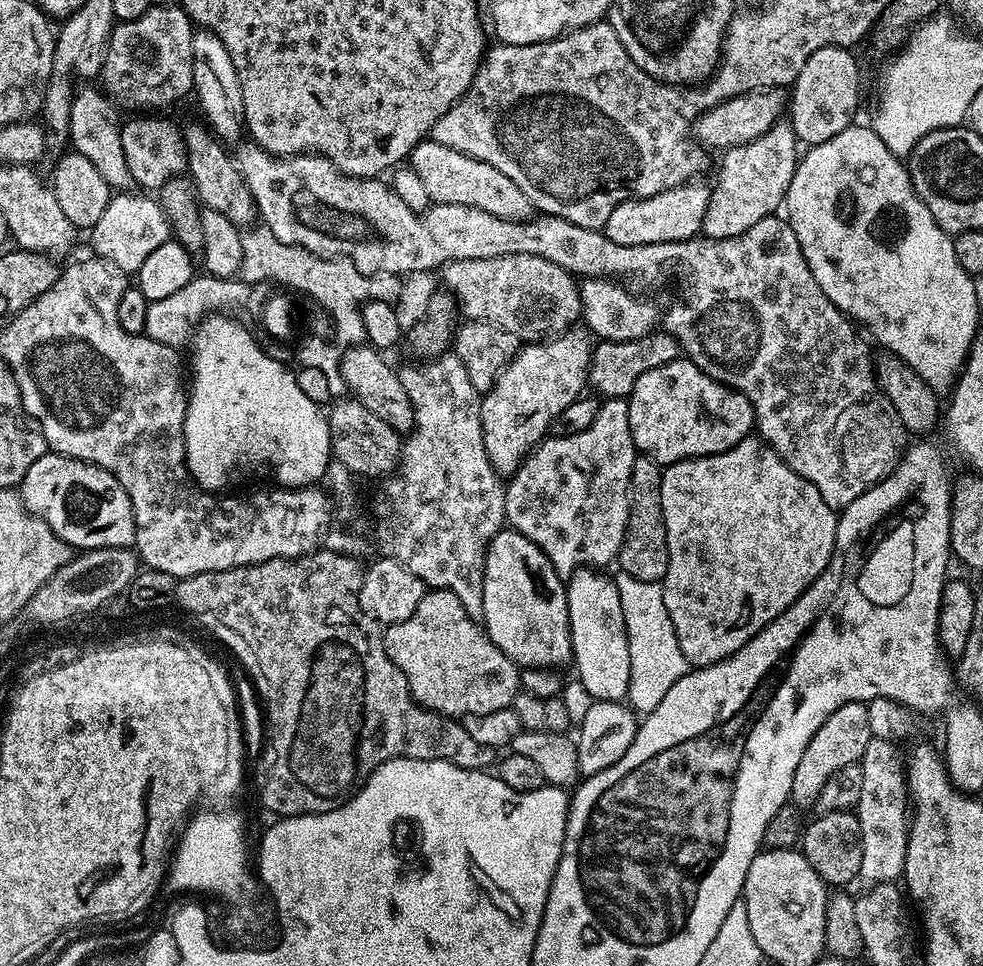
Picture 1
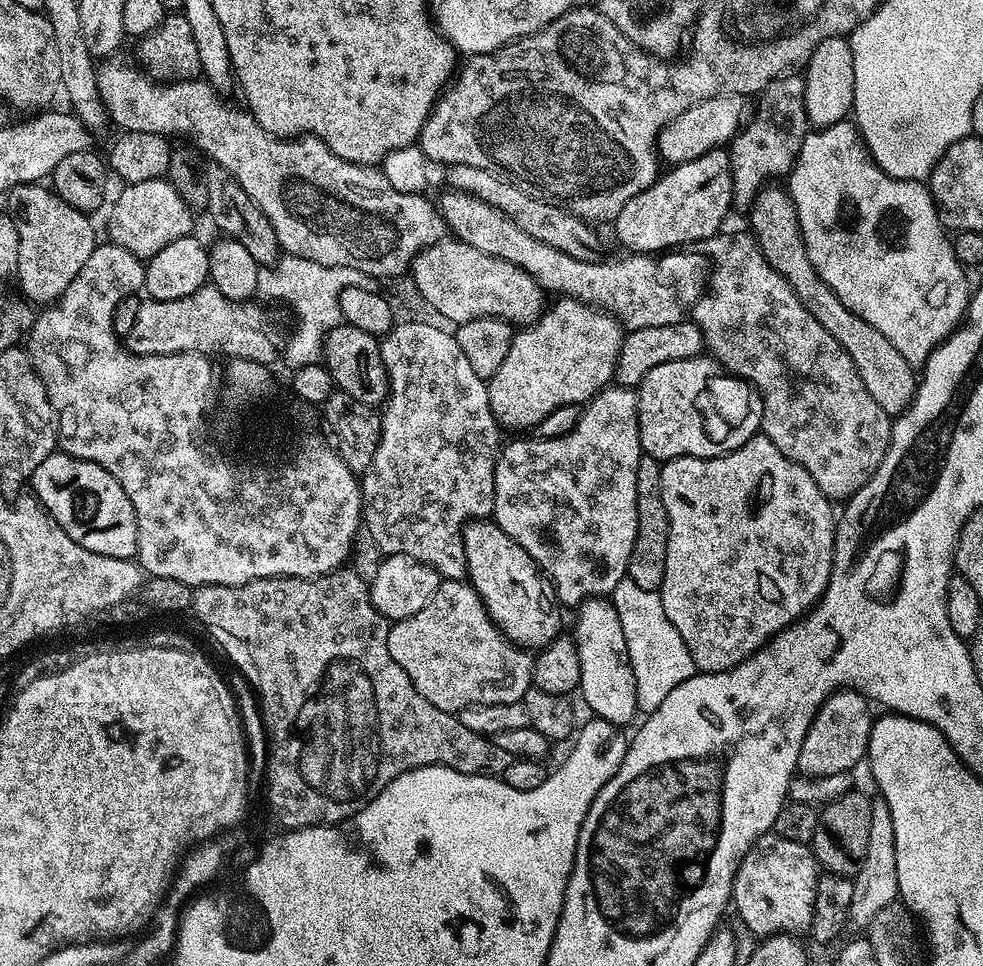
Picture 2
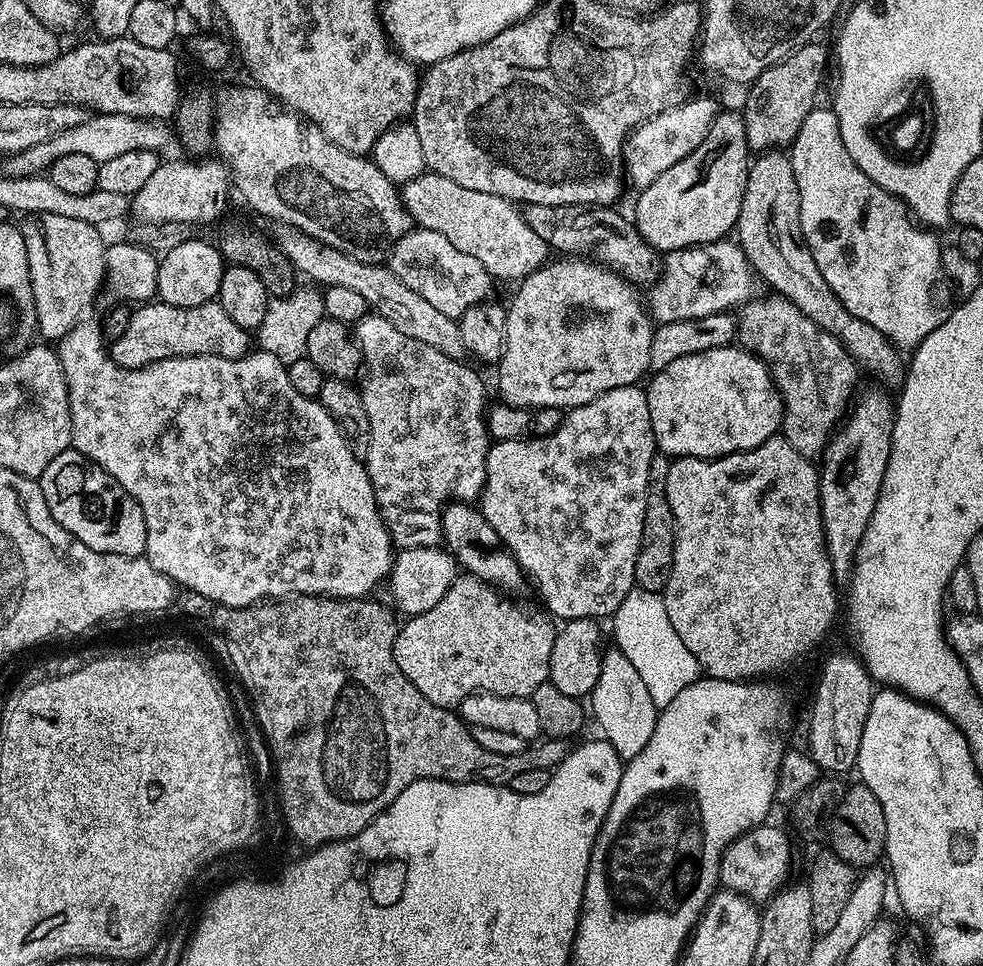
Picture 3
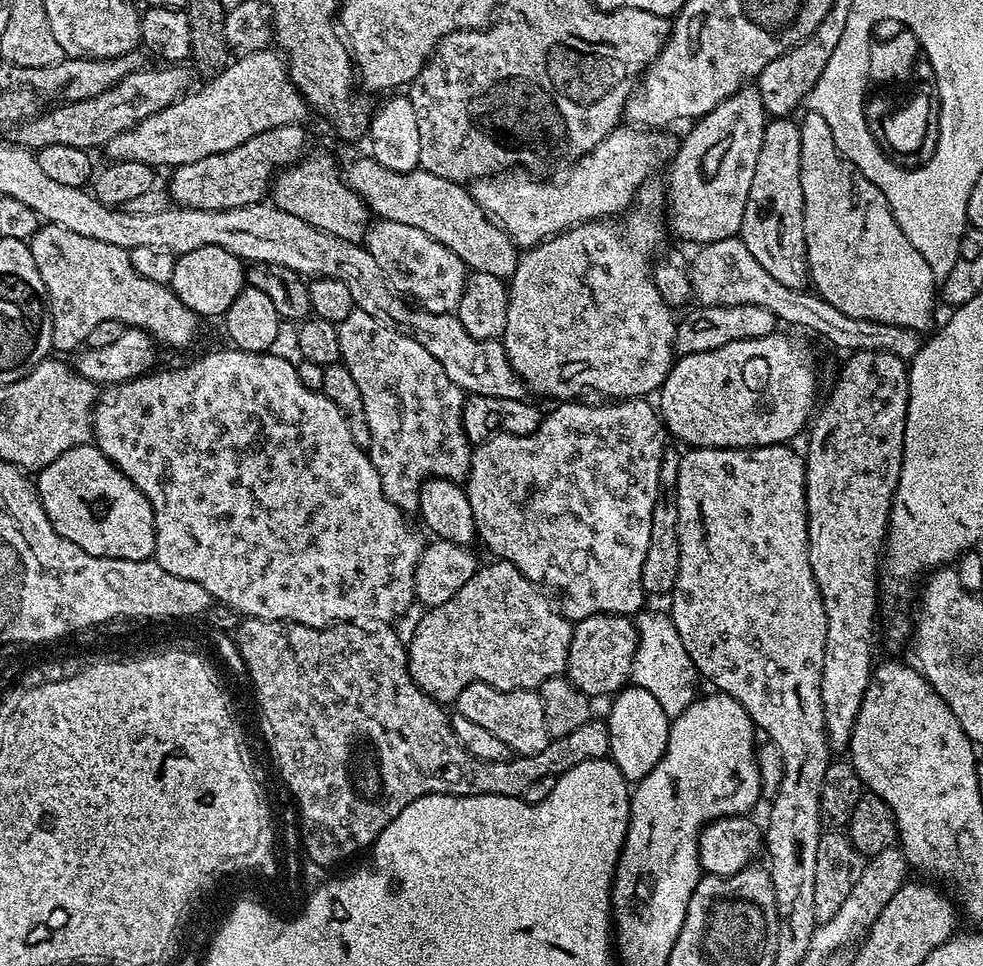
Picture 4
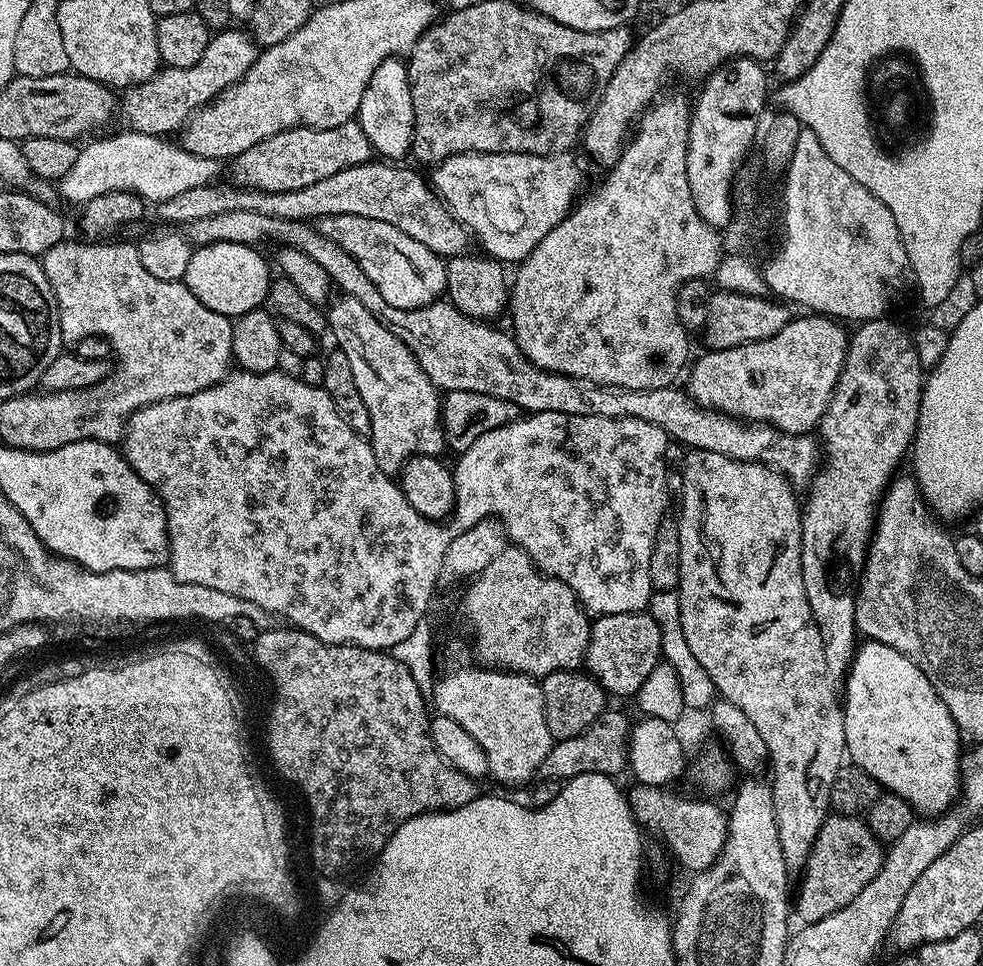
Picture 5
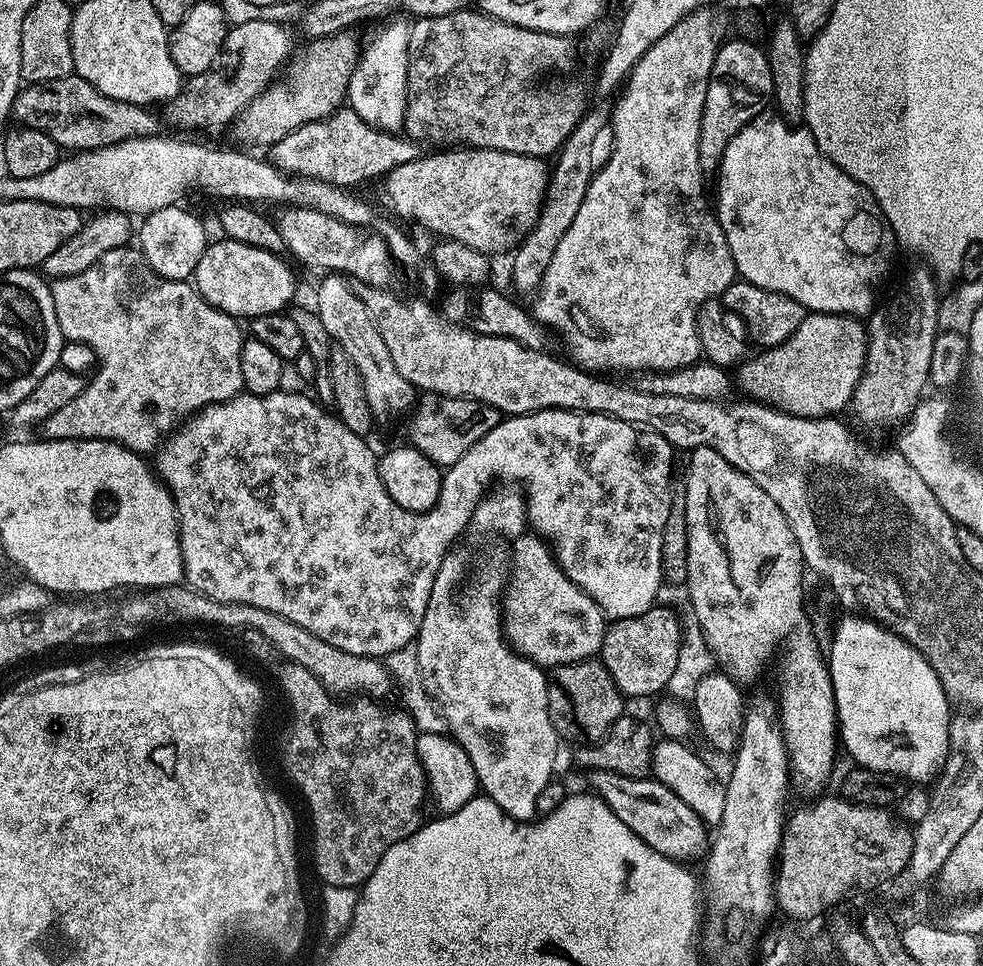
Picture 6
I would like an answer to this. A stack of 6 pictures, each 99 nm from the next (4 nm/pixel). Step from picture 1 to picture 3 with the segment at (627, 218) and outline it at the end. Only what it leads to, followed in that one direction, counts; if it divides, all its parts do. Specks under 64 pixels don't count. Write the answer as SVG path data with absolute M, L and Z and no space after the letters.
M721 111L698 150L686 154L686 158L678 162L678 166L670 166L666 174L658 174L658 178L637 195L640 197L636 200L634 215L636 231L660 254L725 239L735 229L742 210L749 163L750 149L743 115L739 111Z

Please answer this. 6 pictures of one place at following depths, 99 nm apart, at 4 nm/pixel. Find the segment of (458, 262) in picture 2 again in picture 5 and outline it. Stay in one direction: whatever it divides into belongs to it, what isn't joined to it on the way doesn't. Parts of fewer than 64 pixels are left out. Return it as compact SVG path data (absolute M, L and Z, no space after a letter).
M334 214L319 217L318 227L322 235L346 250L346 254L350 254L350 258L362 266L362 274L366 274L366 278L378 286L378 294L382 294L390 306L398 306L402 310L425 308L427 304L437 303L447 293L445 257L422 246L422 242L410 238L410 234L402 234L398 226L390 226L390 222L378 222L378 218L362 218L358 214Z

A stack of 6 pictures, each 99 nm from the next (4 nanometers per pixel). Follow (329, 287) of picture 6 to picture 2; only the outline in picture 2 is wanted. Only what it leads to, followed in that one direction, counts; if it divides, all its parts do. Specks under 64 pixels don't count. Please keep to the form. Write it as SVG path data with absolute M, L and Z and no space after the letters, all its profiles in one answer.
M408 320L405 324L393 323L392 328L380 340L382 362L388 375L388 399L382 405L380 417L380 441L374 450L374 458L370 466L362 474L360 480L360 497L362 498L362 528L370 539L376 543L376 548L384 556L409 556L418 562L434 569L440 577L446 580L462 580L468 574L468 559L464 549L464 525L477 518L492 516L494 506L494 470L496 457L502 447L502 429L497 424L490 410L488 385L470 366L466 354L462 354L462 346L458 346L455 335L444 328L435 328L424 320Z

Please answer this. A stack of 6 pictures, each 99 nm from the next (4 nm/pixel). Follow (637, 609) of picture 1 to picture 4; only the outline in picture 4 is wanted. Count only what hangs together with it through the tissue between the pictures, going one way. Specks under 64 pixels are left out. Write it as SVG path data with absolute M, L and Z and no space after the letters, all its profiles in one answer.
M641 611L634 620L638 639L631 679L637 687L654 694L654 698L658 698L658 706L662 706L668 717L675 718L697 699L698 673L690 654L686 654L686 646L682 646L682 638L678 638L671 615L648 611Z

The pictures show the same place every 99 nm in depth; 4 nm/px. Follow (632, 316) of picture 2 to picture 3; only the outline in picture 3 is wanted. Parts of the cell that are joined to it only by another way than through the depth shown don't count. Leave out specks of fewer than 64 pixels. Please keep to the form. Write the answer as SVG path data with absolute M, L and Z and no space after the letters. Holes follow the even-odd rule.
M425 171L423 176L403 185L402 199L404 209L419 227L442 234L442 238L447 238L462 254L478 258L497 281L519 282L549 263L548 244L530 230L521 209L504 196L466 190L466 186L458 186L458 182L450 182L450 178ZM725 238L712 244L697 244L694 248L679 248L663 257L662 267L654 283L647 289L646 308L656 324L682 322L686 318L706 318L706 314L728 312L732 307L735 309L743 305L753 295L752 280L754 281L752 265L735 239Z

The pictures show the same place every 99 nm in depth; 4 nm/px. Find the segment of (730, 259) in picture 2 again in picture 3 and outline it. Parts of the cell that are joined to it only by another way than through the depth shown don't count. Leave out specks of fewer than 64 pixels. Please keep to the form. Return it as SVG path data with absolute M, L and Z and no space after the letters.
M767 295L761 300L749 299L739 309L740 317L737 315L734 320L736 340L739 347L763 360L780 391L784 404L782 435L794 450L816 458L823 453L830 433L845 419L853 403L852 391L856 388L858 369L843 344L806 318L794 302L784 296Z

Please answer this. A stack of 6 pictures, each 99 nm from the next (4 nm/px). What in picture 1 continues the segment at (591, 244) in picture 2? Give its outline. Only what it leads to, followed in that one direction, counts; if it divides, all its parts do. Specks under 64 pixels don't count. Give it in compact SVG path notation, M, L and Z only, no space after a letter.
M421 140L412 149L410 167L418 174L418 178L422 178L422 186L426 186L426 194L433 204L474 206L503 220L527 220L533 215L534 209L526 194L522 194L522 190L518 190L518 186L514 186L506 174L494 170L490 162L482 162L458 150L450 150L450 146L442 146L442 142L437 140Z

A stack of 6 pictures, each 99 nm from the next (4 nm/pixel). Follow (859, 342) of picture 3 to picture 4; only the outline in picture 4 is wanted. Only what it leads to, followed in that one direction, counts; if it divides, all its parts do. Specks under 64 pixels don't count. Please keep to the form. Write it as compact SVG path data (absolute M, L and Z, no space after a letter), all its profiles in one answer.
M772 118L765 123L762 150L754 162L750 194L738 239L754 254L754 259L782 286L803 289L809 283L806 234L804 233L804 199L802 198L802 134L792 118Z

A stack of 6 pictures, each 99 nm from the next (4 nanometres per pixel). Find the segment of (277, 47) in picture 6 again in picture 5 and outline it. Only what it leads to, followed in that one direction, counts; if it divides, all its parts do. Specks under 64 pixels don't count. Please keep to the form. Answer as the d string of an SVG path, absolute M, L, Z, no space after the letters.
M228 26L217 31L194 66L164 66L146 82L123 89L118 100L118 116L124 119L123 127L130 132L160 137L167 137L168 132L179 133L194 113L211 104L230 85L239 82L256 61L258 44L247 31L235 32L233 28Z

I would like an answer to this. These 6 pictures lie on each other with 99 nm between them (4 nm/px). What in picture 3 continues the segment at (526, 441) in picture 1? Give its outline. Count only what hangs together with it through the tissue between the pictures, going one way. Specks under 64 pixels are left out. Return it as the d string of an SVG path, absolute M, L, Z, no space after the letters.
M556 258L524 277L515 288L512 305L506 308L504 353L498 361L500 377L496 380L503 403L525 410L571 410L606 394L606 390L636 384L639 376L649 371L654 324L641 297L636 297L637 289L623 276L584 258Z

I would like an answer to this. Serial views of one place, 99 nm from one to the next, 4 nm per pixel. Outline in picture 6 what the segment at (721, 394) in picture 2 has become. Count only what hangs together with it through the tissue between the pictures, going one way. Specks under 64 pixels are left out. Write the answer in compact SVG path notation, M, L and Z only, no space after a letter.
M814 312L805 315L802 326L798 326L798 330L794 330L794 334L786 338L786 342L757 351L756 357L753 355L745 359L744 363L739 365L734 380L738 388L748 395L745 397L779 408L782 412L789 412L791 416L835 417L843 408L845 411L852 401L852 394L864 372L867 345L868 334L865 325L857 317Z

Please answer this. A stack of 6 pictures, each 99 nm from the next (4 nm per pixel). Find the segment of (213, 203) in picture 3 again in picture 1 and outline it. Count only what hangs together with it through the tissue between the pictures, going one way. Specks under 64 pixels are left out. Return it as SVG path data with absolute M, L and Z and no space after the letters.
M124 190L113 195L102 218L98 218L96 225L90 229L91 251L104 260L114 262L114 266L118 266L126 274L136 273L142 262L146 262L146 257L170 238L168 219L159 203L153 197L152 200L148 197L151 195L135 196L134 193L132 190Z

